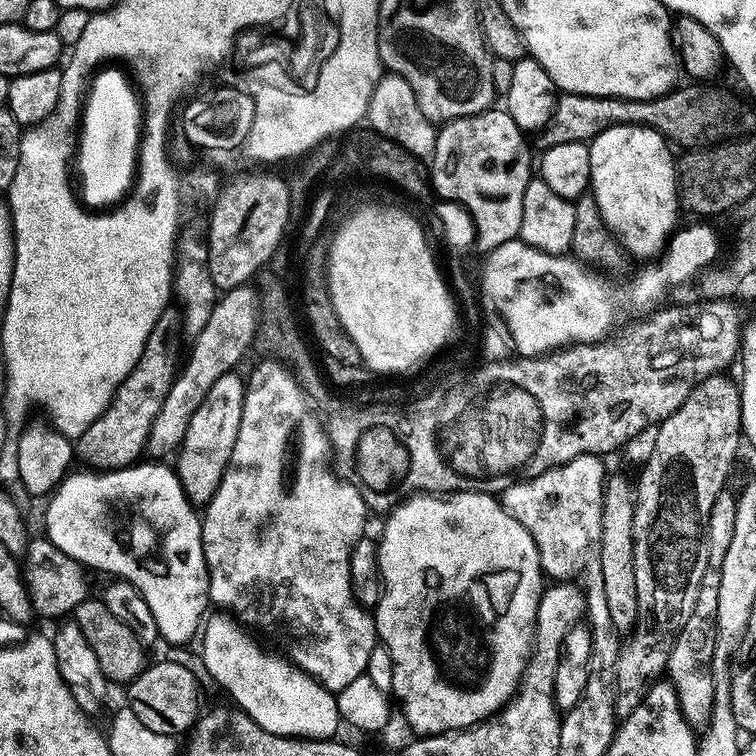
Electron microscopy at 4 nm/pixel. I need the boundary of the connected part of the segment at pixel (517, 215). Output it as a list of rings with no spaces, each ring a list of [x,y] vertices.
[[[488,106],[483,110],[469,111],[468,115],[462,118],[454,118],[453,120],[445,120],[439,125],[436,133],[436,145],[430,157],[430,188],[434,193],[437,192],[441,201],[452,201],[460,204],[469,212],[473,218],[473,226],[476,228],[475,247],[481,248],[481,253],[487,254],[493,252],[498,246],[502,246],[502,242],[510,242],[517,239],[520,235],[520,227],[522,226],[522,194],[526,194],[526,186],[529,181],[534,178],[534,156],[528,153],[528,146],[524,142],[526,140],[525,133],[521,132],[519,126],[514,122],[514,118],[510,118],[510,114],[503,107]]]

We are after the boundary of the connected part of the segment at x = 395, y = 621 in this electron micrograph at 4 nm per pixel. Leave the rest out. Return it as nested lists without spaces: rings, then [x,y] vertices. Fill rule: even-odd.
[[[449,492],[442,497],[417,498],[412,500],[412,504],[406,504],[400,507],[400,512],[392,515],[391,522],[386,522],[380,529],[378,543],[376,545],[376,557],[378,558],[378,570],[380,571],[380,601],[374,605],[374,619],[376,622],[376,634],[379,643],[386,650],[390,650],[390,658],[394,658],[394,686],[391,695],[396,696],[400,703],[400,708],[404,711],[404,720],[413,728],[413,733],[420,736],[437,736],[443,732],[458,732],[462,728],[473,728],[481,720],[487,720],[490,716],[495,716],[513,696],[516,695],[520,687],[520,679],[524,676],[524,670],[528,667],[528,657],[532,655],[532,641],[536,639],[536,615],[538,614],[538,602],[540,595],[543,594],[546,587],[546,577],[544,571],[540,569],[540,559],[538,558],[538,546],[534,546],[534,538],[530,538],[530,530],[518,522],[518,518],[511,516],[503,503],[491,492]]]

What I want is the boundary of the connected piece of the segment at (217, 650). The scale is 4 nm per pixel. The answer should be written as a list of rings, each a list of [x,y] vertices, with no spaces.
[[[213,611],[205,619],[198,645],[200,660],[209,678],[228,691],[232,699],[229,701],[235,707],[254,718],[254,722],[270,734],[309,740],[333,739],[342,728],[334,693],[283,655],[271,656],[263,652],[247,635],[251,636],[227,611]]]

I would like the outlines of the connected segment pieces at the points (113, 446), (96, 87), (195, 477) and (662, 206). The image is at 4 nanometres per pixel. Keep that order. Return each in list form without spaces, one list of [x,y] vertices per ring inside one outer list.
[[[169,306],[158,318],[154,330],[150,330],[150,338],[146,338],[144,352],[134,370],[116,387],[108,409],[75,441],[75,455],[79,459],[81,456],[89,469],[127,468],[141,459],[148,444],[150,426],[154,426],[154,418],[158,418],[158,410],[162,410],[162,402],[166,402],[166,394],[178,375],[179,336],[182,336],[182,316],[175,307]]]
[[[118,66],[101,67],[89,81],[89,88],[85,93],[81,110],[74,164],[76,162],[78,166],[78,172],[76,168],[76,180],[81,201],[85,207],[92,210],[106,210],[119,204],[131,191],[131,187],[135,183],[136,169],[139,165],[143,105],[129,75],[127,78],[122,71],[124,70]]]
[[[233,370],[222,374],[222,378],[210,386],[206,398],[202,398],[202,406],[198,406],[198,410],[194,410],[194,418],[190,418],[190,426],[175,457],[176,477],[182,482],[182,490],[193,506],[206,506],[210,502],[218,490],[224,471],[228,469],[230,454],[238,438],[238,426],[242,422],[246,391],[245,379],[242,376],[240,378],[238,373]]]
[[[615,124],[599,132],[588,144],[588,149],[590,150],[590,178],[592,179],[590,194],[598,202],[598,210],[602,214],[606,226],[614,233],[620,242],[621,249],[627,255],[629,252],[632,256],[648,256],[644,258],[657,257],[664,250],[672,233],[677,231],[678,223],[676,224],[676,219],[682,216],[682,209],[680,206],[680,195],[676,189],[676,160],[674,159],[674,152],[672,156],[671,150],[668,149],[668,144],[669,141],[658,130],[647,128],[641,124]]]

